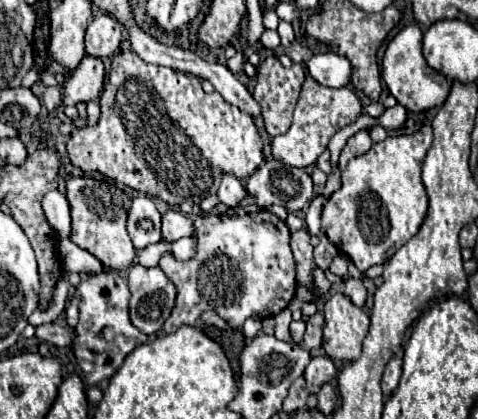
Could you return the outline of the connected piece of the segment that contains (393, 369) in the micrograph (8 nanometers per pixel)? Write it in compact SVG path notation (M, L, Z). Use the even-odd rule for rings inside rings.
M394 356L386 364L386 370L384 370L384 376L382 376L382 392L384 392L384 396L390 396L394 392L394 388L398 386L400 374L402 374L402 360L398 356Z

